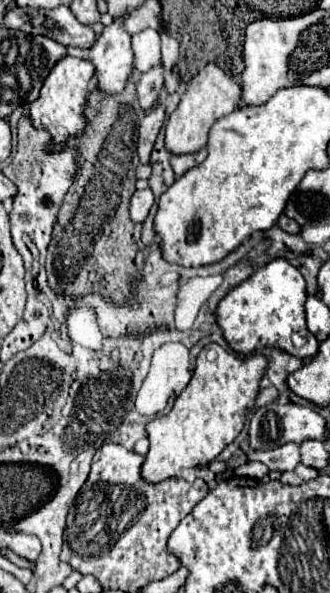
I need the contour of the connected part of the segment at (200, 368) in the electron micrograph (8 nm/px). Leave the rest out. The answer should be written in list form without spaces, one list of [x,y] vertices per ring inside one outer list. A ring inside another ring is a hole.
[[[217,343],[205,345],[195,361],[193,377],[175,399],[173,409],[145,425],[149,453],[141,465],[141,477],[147,483],[161,483],[165,479],[179,477],[187,467],[211,463],[241,433],[245,415],[255,405],[265,367],[267,359],[263,355],[237,357]]]

